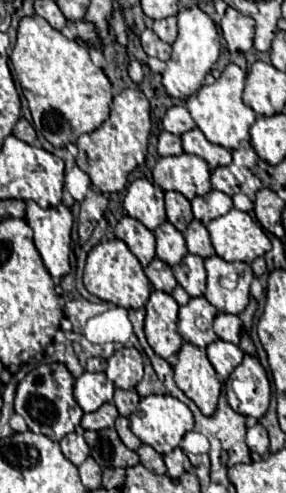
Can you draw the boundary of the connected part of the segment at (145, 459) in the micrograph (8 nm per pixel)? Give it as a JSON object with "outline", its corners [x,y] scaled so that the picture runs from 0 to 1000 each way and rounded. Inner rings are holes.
{"outline":[[[497,903],[483,915],[483,927],[490,927],[490,939],[531,955],[538,963],[573,963],[580,959],[580,943],[573,943],[573,931],[566,923],[552,923],[524,903]]]}

